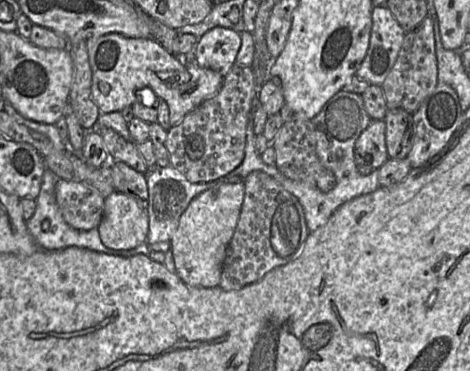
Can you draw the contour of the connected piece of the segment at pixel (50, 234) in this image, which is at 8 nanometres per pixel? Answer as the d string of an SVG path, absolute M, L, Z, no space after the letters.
M46 168L43 174L42 185L36 201L36 210L34 215L26 221L26 226L29 234L33 238L36 245L46 251L58 251L67 247L85 248L95 252L108 255L131 257L138 254L149 255L150 251L166 253L171 249L171 241L162 241L152 245L147 242L142 243L138 247L130 250L114 250L103 244L97 228L88 231L76 230L69 226L58 207L55 196L55 186L60 178L49 168Z

